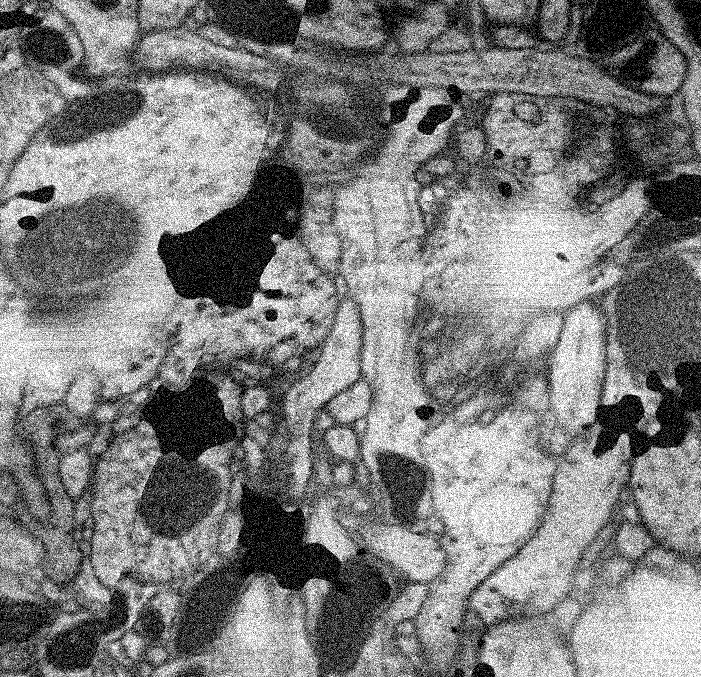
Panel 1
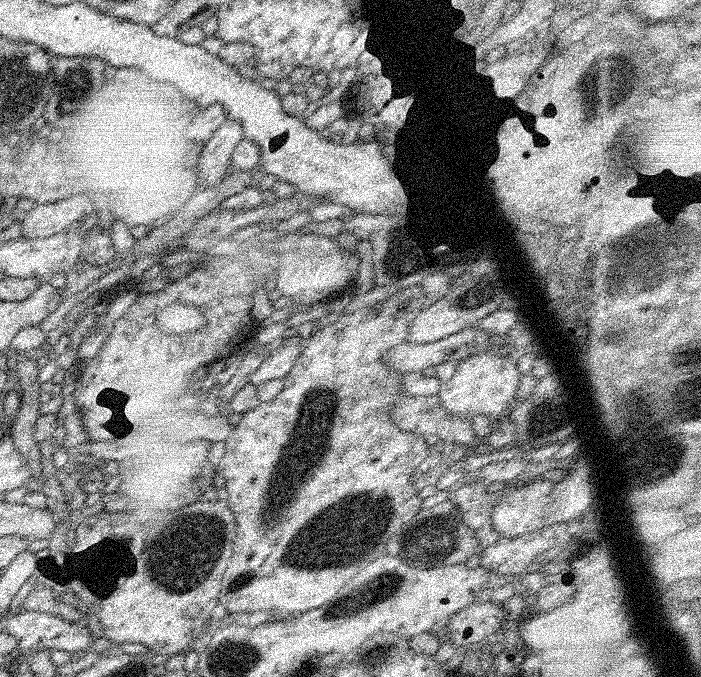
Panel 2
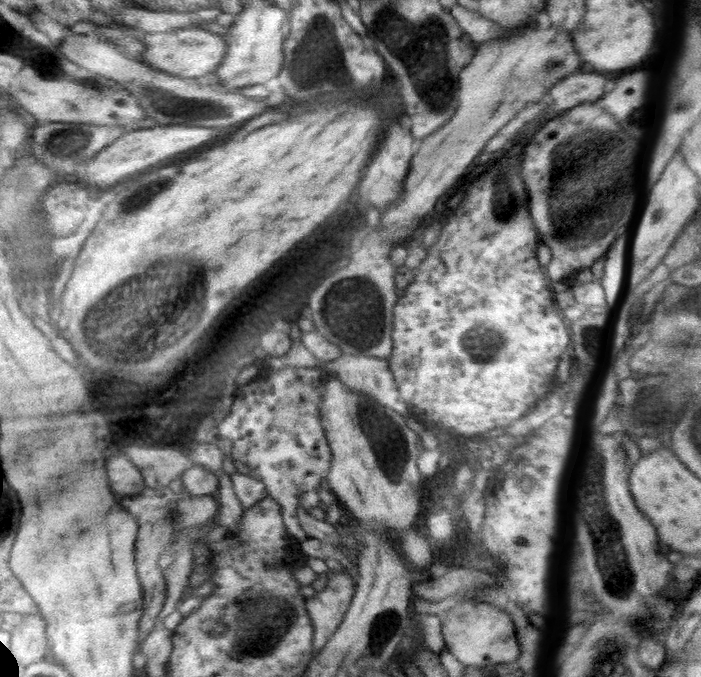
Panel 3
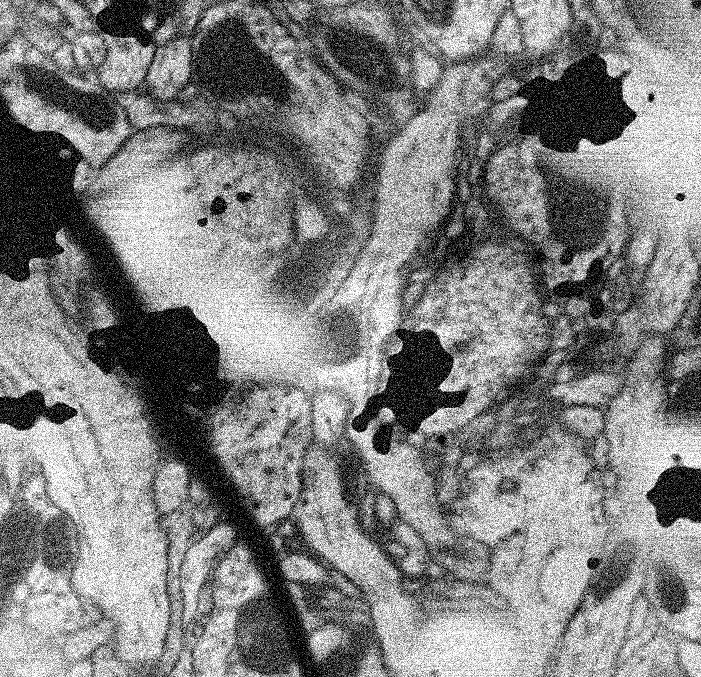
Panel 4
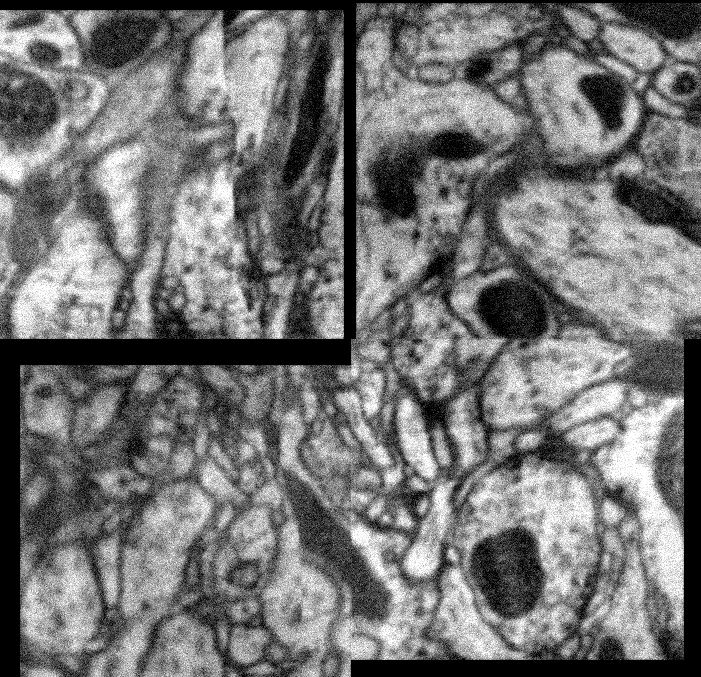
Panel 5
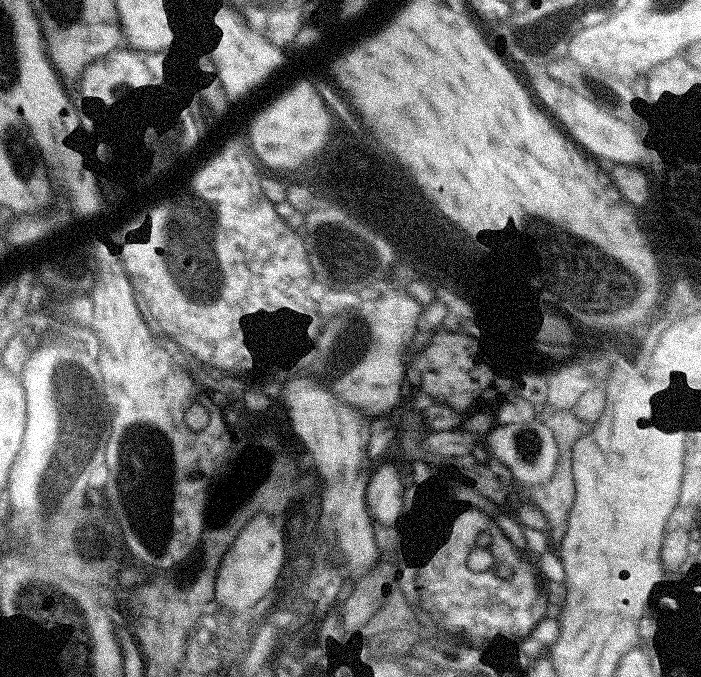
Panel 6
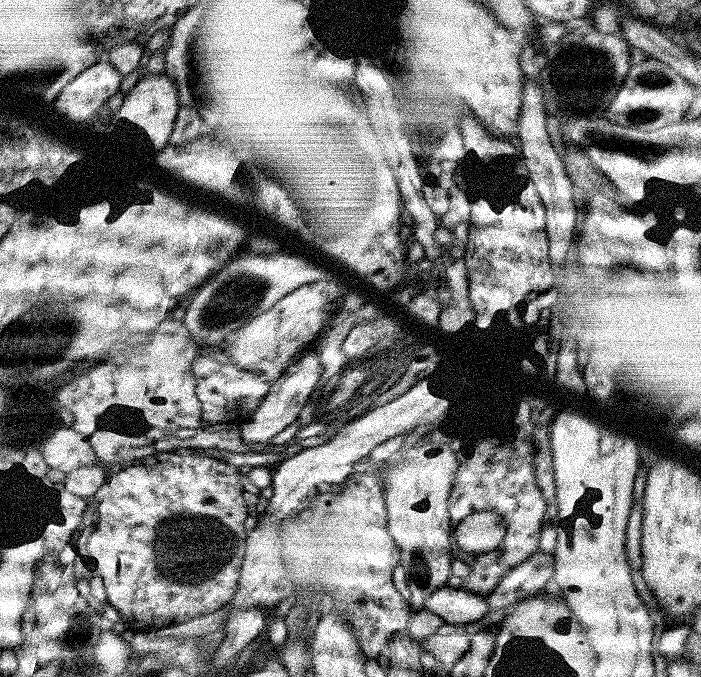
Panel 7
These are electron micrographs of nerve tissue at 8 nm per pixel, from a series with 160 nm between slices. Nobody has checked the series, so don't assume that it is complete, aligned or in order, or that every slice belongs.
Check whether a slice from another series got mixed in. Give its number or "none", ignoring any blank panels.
2

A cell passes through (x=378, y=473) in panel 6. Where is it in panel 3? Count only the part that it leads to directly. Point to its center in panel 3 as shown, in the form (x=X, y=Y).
(x=327, y=609)

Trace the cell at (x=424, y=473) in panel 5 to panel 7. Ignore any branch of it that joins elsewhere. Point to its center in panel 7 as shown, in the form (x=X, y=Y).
(x=281, y=407)

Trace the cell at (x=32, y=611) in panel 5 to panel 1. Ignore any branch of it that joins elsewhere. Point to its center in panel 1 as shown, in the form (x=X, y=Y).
(x=679, y=490)

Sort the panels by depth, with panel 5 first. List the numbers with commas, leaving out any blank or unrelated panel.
5, 7, 1, 4, 3, 6

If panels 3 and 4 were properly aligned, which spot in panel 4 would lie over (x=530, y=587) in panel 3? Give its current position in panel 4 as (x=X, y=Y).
(x=505, y=594)

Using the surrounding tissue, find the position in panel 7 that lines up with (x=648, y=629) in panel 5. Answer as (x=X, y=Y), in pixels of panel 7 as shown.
(x=23, y=667)

